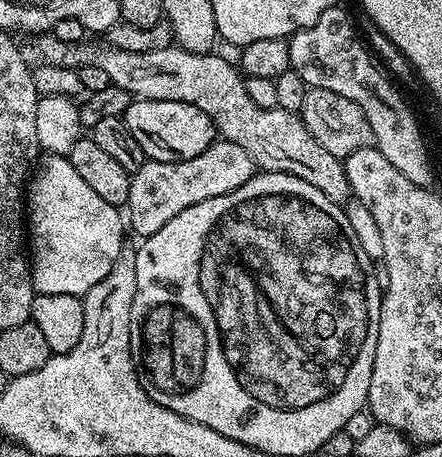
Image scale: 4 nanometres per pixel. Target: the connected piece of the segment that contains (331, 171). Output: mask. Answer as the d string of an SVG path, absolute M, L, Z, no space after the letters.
M48 34L43 37L44 56L43 63L55 68L81 68L82 66L98 66L106 73L112 83L112 88L121 88L129 92L129 97L141 100L169 100L170 102L186 102L190 106L198 106L202 114L210 118L210 122L216 127L217 133L223 139L234 142L234 146L242 146L246 154L256 164L257 169L265 172L281 172L302 178L302 182L310 182L310 186L322 190L330 202L341 206L347 205L350 200L350 189L346 170L341 157L330 154L310 130L301 122L299 115L295 112L287 112L281 108L263 108L246 94L245 77L238 71L237 65L232 64L224 56L216 56L215 51L194 54L175 46L163 48L162 50L149 50L146 54L134 54L132 50L118 50L107 42L101 44L88 44L87 39L78 42L62 42L57 36Z

